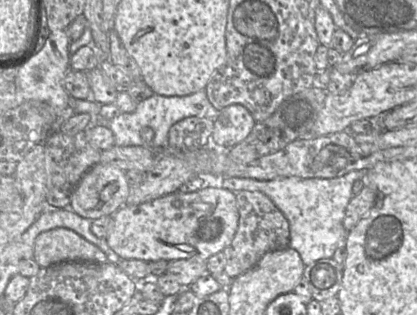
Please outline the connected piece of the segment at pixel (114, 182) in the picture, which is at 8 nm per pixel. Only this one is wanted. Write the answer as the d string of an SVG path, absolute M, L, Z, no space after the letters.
M98 163L76 185L69 208L81 217L91 220L105 215L112 216L125 205L129 191L123 170Z

